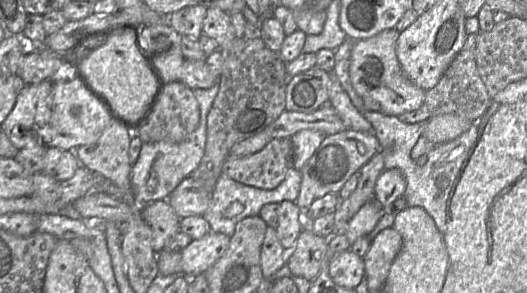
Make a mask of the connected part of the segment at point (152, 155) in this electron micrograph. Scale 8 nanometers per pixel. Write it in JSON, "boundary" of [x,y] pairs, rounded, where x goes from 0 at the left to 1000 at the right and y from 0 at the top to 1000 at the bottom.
{"boundary":[[[414,283],[395,304],[366,304],[366,324],[380,369],[380,413],[372,444],[353,478],[342,488],[317,481],[269,488],[262,539],[247,580],[247,625],[256,693],[277,700],[298,683],[317,683],[334,635],[378,567],[391,502],[393,392],[414,304]]]}

